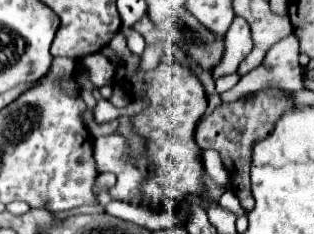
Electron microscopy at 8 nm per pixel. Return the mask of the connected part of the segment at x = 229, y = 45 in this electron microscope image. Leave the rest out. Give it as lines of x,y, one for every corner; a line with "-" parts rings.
235,18
227,36
225,36
225,52
221,62
213,68
213,74
219,78
221,74
237,72
241,60
253,50
253,39
249,32
249,24
245,20

